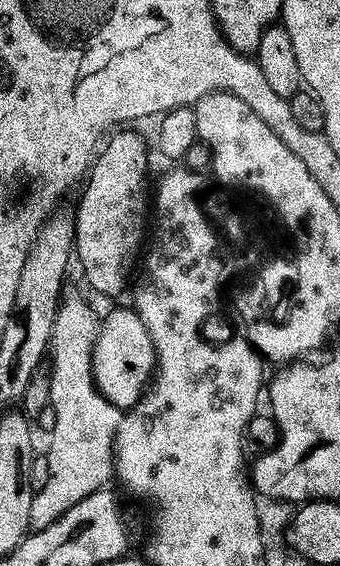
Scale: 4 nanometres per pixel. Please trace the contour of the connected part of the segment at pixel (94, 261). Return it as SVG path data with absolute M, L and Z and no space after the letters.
M130 131L115 132L109 138L110 146L108 141L101 150L84 185L86 194L82 197L82 207L76 212L76 261L86 272L87 283L102 297L118 297L126 288L131 288L130 276L133 273L135 276L148 237L146 172L150 169L150 153L140 134L126 132Z

